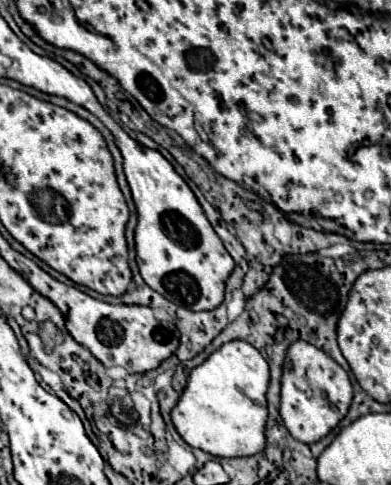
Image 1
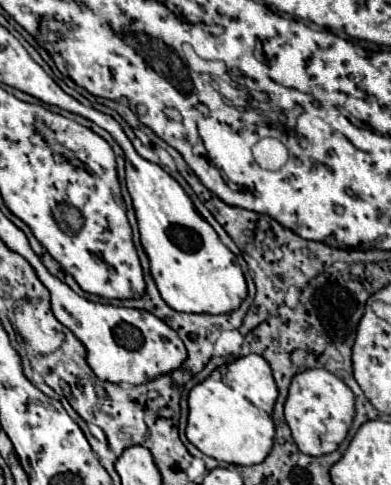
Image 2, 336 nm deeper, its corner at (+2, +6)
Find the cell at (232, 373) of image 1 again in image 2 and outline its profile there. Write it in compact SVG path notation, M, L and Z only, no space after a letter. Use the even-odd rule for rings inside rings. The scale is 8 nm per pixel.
M260 355L240 357L222 369L216 369L206 381L198 383L190 391L186 437L204 455L216 461L244 467L258 465L268 457L274 445L272 409L276 397L278 387L270 365Z

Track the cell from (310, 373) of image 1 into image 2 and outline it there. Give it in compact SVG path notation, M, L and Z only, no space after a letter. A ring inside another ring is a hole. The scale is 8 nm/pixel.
M308 369L306 373L298 373L290 383L284 415L298 449L306 455L320 457L336 451L348 435L354 413L354 393L326 369Z

